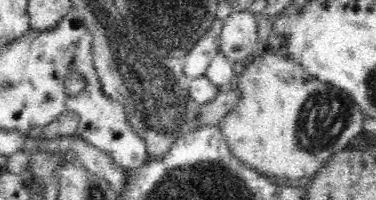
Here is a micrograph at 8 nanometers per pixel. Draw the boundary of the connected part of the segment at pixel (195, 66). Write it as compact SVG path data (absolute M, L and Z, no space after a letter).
M217 17L213 21L212 29L205 33L205 36L198 42L192 52L180 58L183 74L190 81L206 76L207 67L220 53L223 21Z

